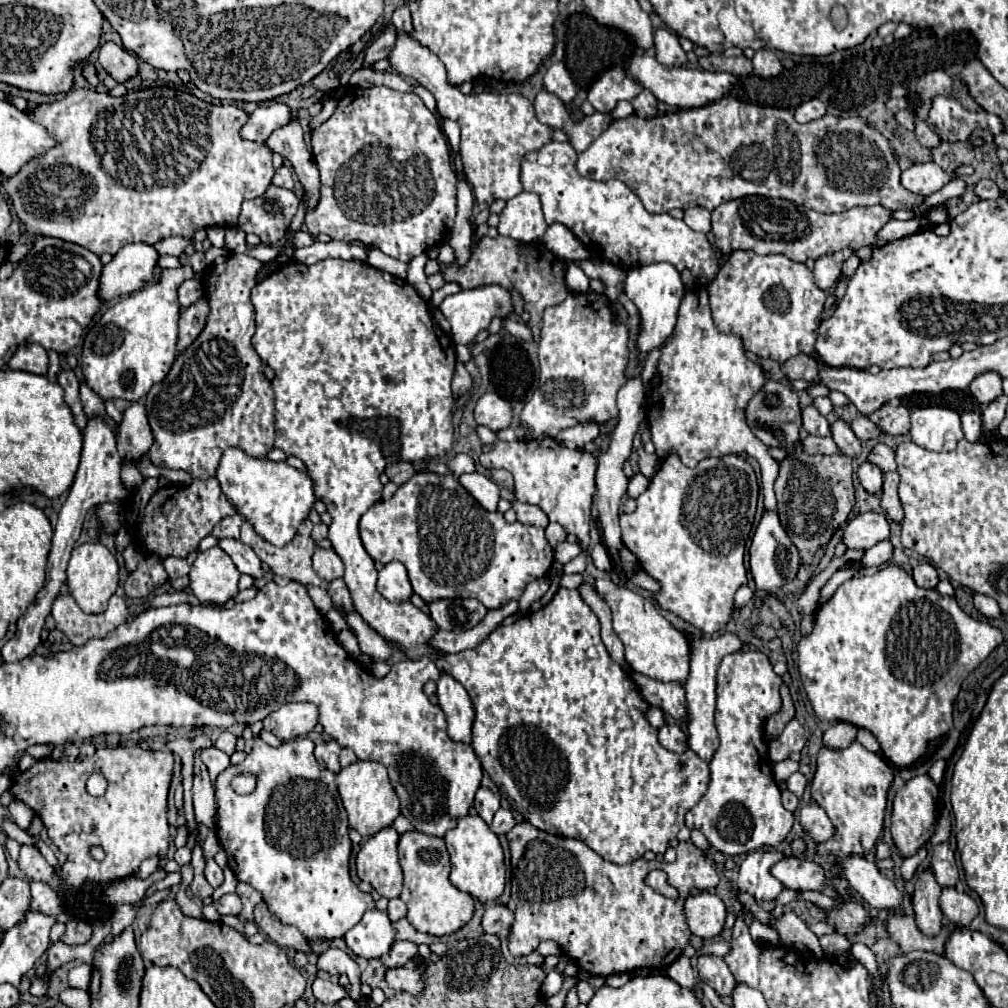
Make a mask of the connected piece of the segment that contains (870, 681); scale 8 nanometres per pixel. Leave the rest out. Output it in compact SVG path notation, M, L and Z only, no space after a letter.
M890 563L888 567L884 569L878 569L878 571L864 571L864 573L858 573L856 577L852 577L850 581L842 583L836 593L824 601L816 613L814 613L814 629L810 635L802 637L800 643L798 643L798 669L800 669L800 677L802 677L802 683L804 683L804 691L808 695L808 701L814 709L814 713L818 715L818 719L822 721L830 721L830 723L838 723L838 721L844 721L844 723L854 723L854 727L858 729L866 729L870 731L878 743L880 743L880 749L882 749L882 755L894 763L896 767L906 767L910 763L914 763L916 759L920 759L926 751L926 745L928 741L936 739L936 737L942 737L946 735L950 729L952 729L952 711L954 711L954 699L960 691L960 685L962 681L1002 643L1002 633L988 625L988 623L980 623L980 621L974 621L970 615L966 615L954 597L942 597L936 593L936 589L922 589L914 583L912 575L906 573L900 565L896 563Z

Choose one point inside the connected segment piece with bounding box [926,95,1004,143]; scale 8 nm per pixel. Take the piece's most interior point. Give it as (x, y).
(948, 119)

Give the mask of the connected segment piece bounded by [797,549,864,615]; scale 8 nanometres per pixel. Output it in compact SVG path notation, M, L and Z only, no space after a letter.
M847 549L843 556L832 558L827 568L809 582L800 596L797 603L799 613L803 615L812 613L813 609L817 608L820 591L828 579L830 579L830 577L846 562L860 559L863 554L864 551Z

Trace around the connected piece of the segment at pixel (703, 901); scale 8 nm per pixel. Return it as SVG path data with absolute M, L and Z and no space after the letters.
M702 891L696 897L688 897L684 913L688 919L690 931L708 941L722 935L724 921L728 915L722 899L708 891Z

